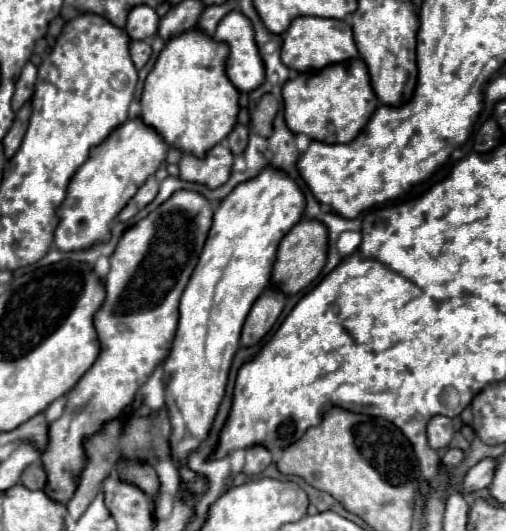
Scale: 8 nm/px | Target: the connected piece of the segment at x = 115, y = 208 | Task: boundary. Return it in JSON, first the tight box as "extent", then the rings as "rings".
{"extent":[53,116,169,252],"rings":[[[141,116],[129,118],[117,126],[99,146],[91,150],[87,162],[71,180],[69,194],[59,208],[59,226],[55,230],[53,246],[63,252],[71,252],[109,240],[109,226],[115,216],[133,198],[139,186],[157,172],[167,156],[167,150],[169,144],[165,138],[155,128],[147,126]]]}

